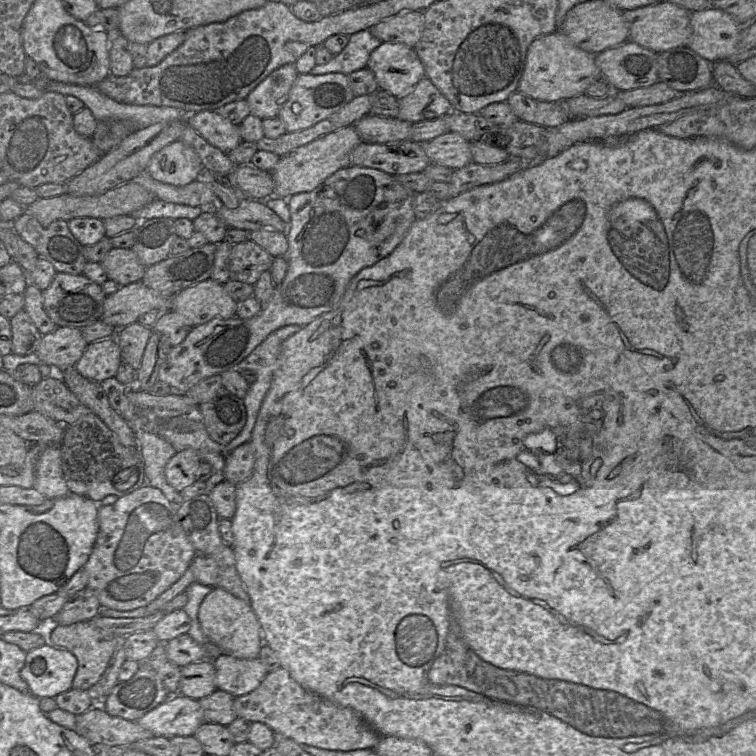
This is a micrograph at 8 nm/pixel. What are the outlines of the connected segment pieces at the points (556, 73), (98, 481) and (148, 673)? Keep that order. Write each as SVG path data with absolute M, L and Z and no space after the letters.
M556 30L536 38L529 45L517 90L539 101L555 102L584 94L598 79L601 79L601 74L595 63L595 56L576 46L563 32Z
M92 412L82 416L71 425L65 425L60 451L63 477L70 493L84 496L93 502L99 502L108 495L123 497L145 485L144 463L138 443L137 448L122 445L109 427Z
M142 662L134 676L127 681L119 681L100 705L112 716L137 721L168 697L157 673Z

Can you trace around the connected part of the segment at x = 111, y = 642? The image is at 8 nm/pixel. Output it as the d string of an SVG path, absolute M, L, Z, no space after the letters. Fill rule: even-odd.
M88 621L71 625L53 624L48 628L48 640L55 647L70 651L78 661L78 668L73 679L72 688L90 690L104 674L115 649L115 636L92 626Z

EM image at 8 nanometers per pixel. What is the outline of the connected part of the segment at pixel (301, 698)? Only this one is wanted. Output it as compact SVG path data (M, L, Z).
M283 667L268 672L262 683L252 692L236 697L237 717L249 723L262 722L275 735L282 735L300 745L322 749L351 751L375 749L382 736L354 709L337 705L296 682Z

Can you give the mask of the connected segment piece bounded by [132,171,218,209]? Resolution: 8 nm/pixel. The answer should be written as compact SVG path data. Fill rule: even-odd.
M143 171L132 181L140 184L158 200L203 209L215 208L218 205L215 193L201 178L184 186L174 186L159 182L147 171Z

